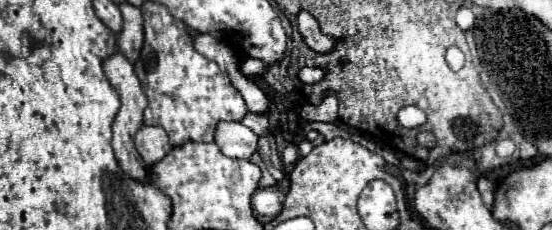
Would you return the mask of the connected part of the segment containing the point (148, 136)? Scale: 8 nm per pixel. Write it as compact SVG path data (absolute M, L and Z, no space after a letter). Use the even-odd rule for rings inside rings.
M143 125L137 135L135 135L135 147L139 151L139 155L143 157L143 161L151 167L153 163L161 161L167 151L171 151L169 145L169 137L165 133L163 127L151 127L151 125Z

